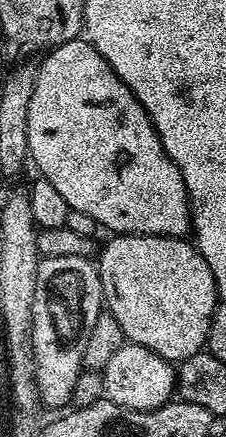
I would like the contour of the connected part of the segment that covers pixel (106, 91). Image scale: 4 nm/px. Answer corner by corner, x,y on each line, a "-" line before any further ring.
87,40
68,42
62,46
54,46
40,59
37,66
35,92
31,92
31,104
27,112
27,140
29,141
29,158
37,165
42,179
51,184
51,188
59,191
59,196
67,200
70,210
85,212
94,218
98,227
106,228
114,235
119,234
158,234
160,238
185,238
191,230
191,211
189,209
189,194
183,184
183,176
179,168
167,156
153,119
145,110
145,105
131,92
129,85
113,71
111,64

